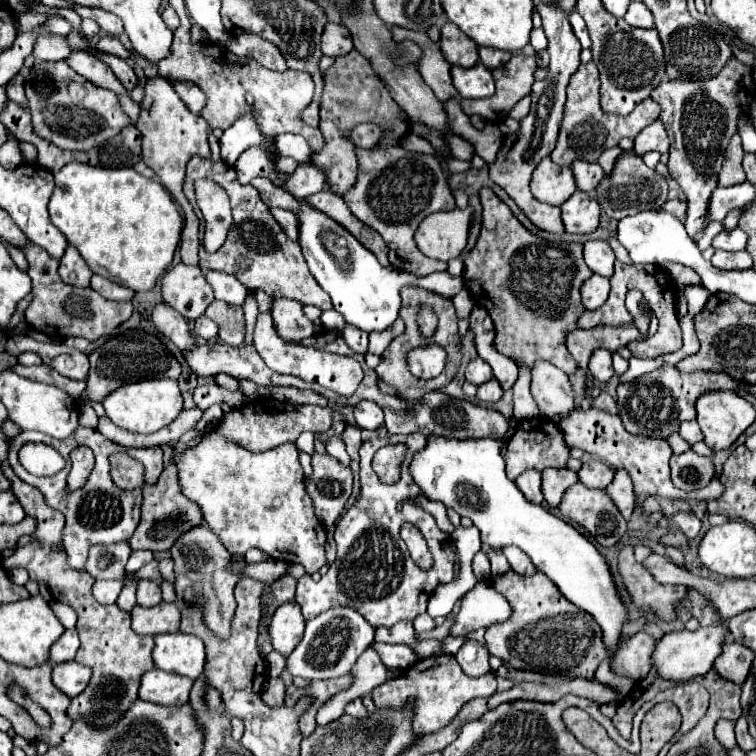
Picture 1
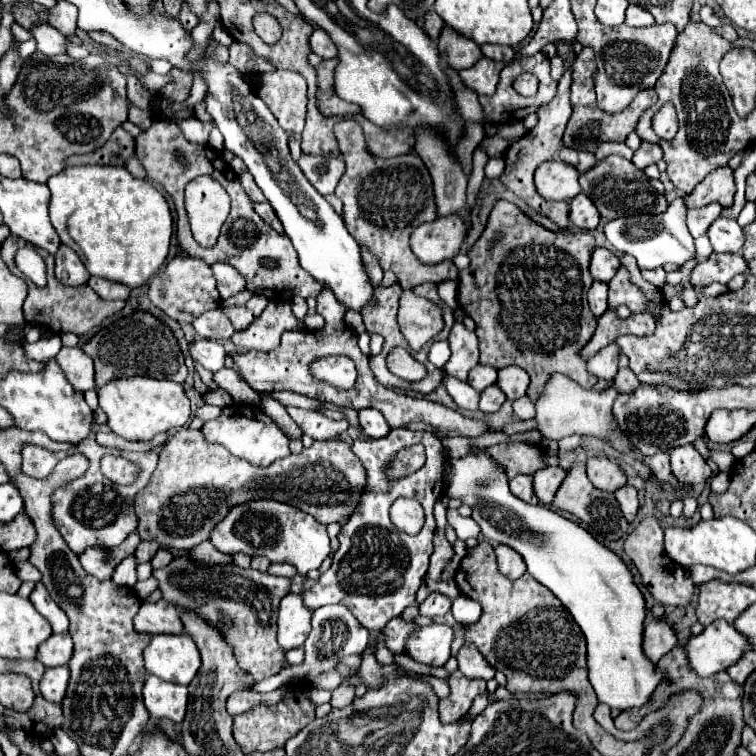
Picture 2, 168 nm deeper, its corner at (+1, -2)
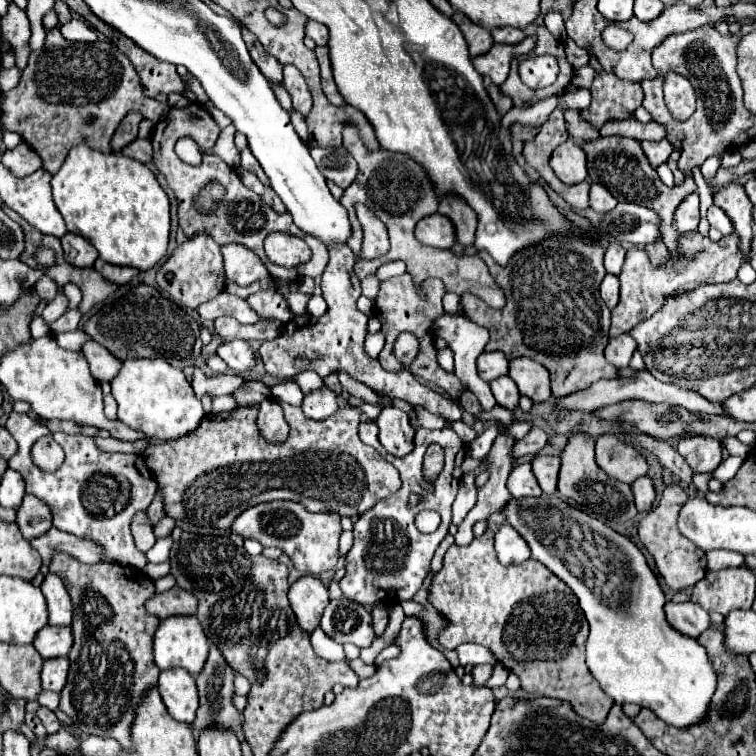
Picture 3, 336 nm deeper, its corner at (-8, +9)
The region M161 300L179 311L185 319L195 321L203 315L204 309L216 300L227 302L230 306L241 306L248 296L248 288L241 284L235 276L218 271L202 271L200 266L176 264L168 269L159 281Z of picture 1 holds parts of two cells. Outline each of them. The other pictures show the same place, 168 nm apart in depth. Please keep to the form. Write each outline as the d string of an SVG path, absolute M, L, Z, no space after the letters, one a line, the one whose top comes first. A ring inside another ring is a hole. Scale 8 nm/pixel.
M180 263L170 267L159 281L161 300L185 319L195 321L217 300L204 273L200 266Z
M208 270L204 273L207 283L211 285L214 298L227 302L230 306L241 306L248 296L248 288L241 284L235 276L218 271Z

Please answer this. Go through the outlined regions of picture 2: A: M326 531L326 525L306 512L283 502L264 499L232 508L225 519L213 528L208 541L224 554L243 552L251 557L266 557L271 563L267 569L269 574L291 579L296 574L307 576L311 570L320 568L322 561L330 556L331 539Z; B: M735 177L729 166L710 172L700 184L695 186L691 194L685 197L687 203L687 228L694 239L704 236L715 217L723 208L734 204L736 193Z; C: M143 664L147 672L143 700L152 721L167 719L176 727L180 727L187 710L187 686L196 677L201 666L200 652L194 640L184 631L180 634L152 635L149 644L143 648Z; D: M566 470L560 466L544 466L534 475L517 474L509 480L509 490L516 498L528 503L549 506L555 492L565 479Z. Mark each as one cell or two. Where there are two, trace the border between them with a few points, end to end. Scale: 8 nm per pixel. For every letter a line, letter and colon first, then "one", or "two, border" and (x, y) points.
A: two, border (271, 563), (274, 561), (286, 561), (298, 573)
B: two, border (687, 208), (716, 203), (721, 209)
C: two, border (147, 675), (155, 675), (186, 687)
D: two, border (533, 475), (531, 486), (533, 494), (539, 502)

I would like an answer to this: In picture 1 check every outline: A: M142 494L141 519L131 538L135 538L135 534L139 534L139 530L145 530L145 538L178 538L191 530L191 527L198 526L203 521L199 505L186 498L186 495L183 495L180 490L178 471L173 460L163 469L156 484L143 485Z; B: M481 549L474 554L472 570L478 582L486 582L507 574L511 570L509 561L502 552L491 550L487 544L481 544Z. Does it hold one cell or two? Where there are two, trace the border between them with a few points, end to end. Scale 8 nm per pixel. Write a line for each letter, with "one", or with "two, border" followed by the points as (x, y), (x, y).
A: one
B: two, border (480, 550), (488, 557), (490, 578)

